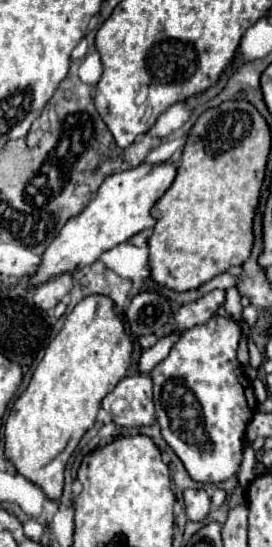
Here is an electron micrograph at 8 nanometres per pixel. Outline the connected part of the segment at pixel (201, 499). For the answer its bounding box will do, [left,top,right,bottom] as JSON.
[183,488,211,522]

